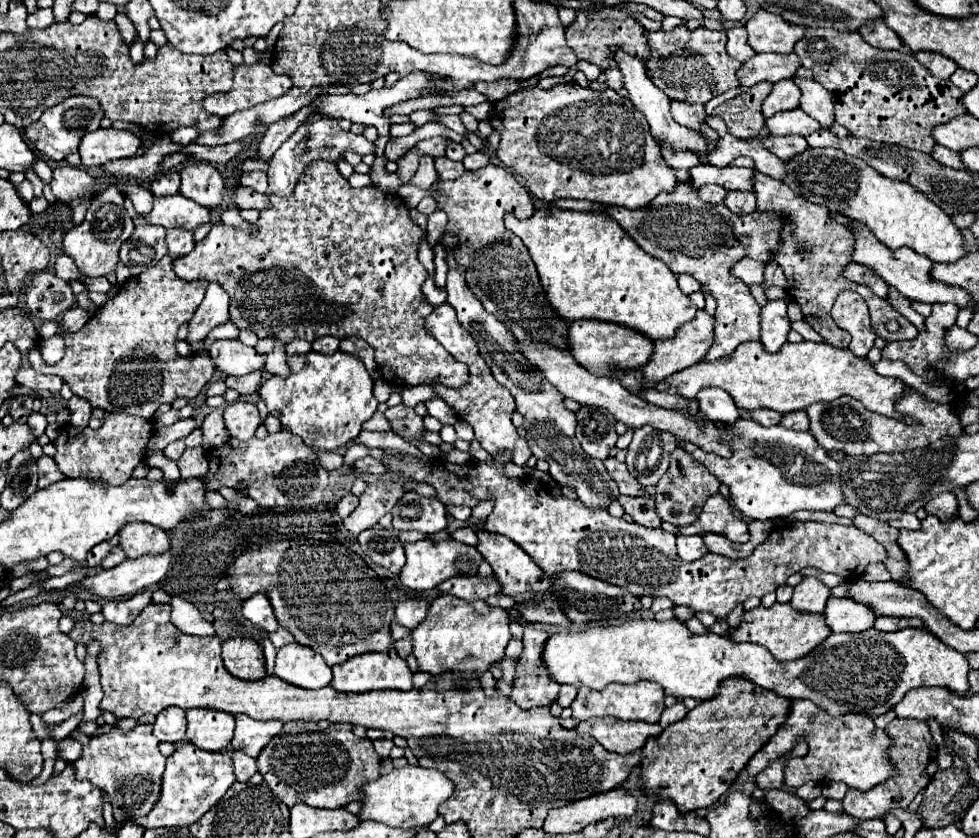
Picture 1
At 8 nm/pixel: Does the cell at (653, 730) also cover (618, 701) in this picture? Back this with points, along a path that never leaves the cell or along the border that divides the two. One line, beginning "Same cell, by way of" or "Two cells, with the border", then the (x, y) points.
Two cells, with the border (580, 722), (587, 721), (591, 718), (607, 717), (623, 719), (624, 721), (629, 722), (659, 722)

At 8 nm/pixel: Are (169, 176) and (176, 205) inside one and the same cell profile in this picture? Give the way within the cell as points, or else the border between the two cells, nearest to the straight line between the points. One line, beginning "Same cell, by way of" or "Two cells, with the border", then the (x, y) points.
Two cells, with the border (153, 196), (167, 197), (180, 194)

